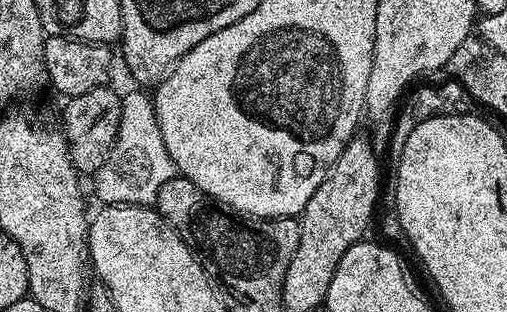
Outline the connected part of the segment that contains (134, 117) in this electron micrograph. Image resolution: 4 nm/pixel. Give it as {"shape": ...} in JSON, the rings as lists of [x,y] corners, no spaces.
{"shape":[[[135,91],[139,93],[126,93],[122,94],[123,102],[121,103],[121,127],[117,127],[117,139],[113,143],[113,151],[109,151],[109,159],[105,159],[105,163],[101,163],[99,170],[93,175],[95,181],[95,193],[100,197],[100,202],[103,205],[145,205],[148,207],[154,206],[157,199],[157,191],[161,191],[161,186],[164,183],[169,183],[169,179],[173,179],[177,175],[177,170],[173,159],[169,159],[169,151],[165,151],[165,139],[161,139],[161,127],[157,123],[157,111],[155,110],[155,102],[150,96],[147,97],[146,92]]]}

